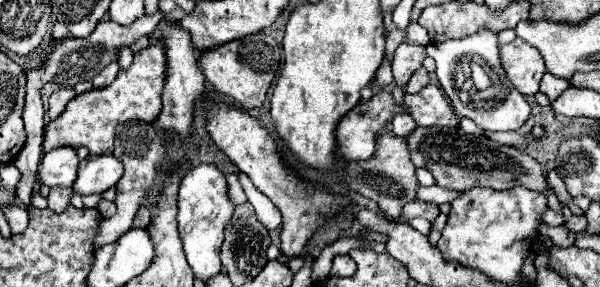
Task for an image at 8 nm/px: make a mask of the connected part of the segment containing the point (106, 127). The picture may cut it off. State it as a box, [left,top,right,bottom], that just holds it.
[44,42,166,154]

